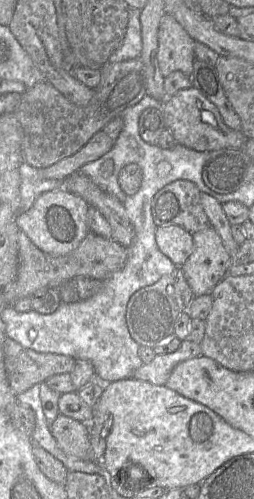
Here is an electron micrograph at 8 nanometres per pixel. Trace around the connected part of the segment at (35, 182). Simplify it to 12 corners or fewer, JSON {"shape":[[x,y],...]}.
{"shape":[[27,163],[19,167],[20,212],[26,212],[44,192],[63,181],[40,177]]}

